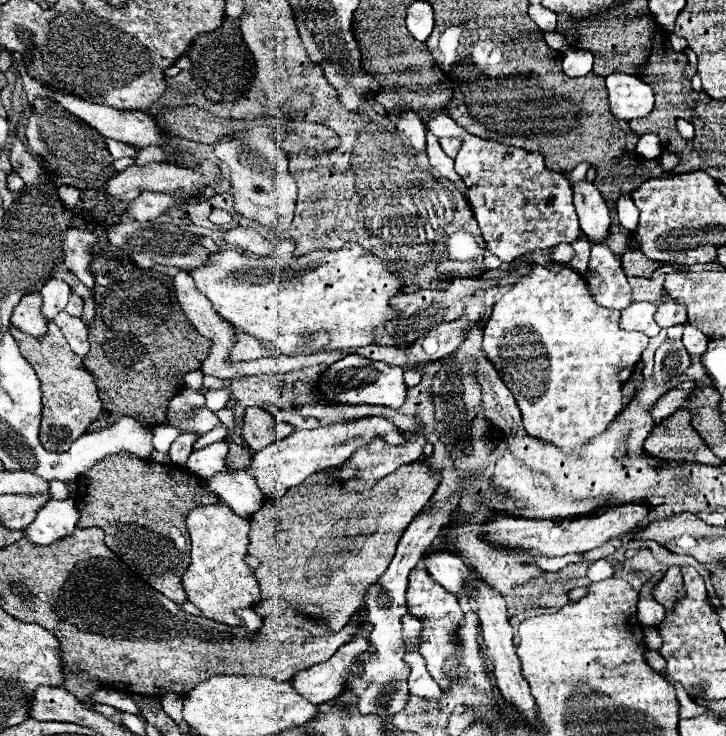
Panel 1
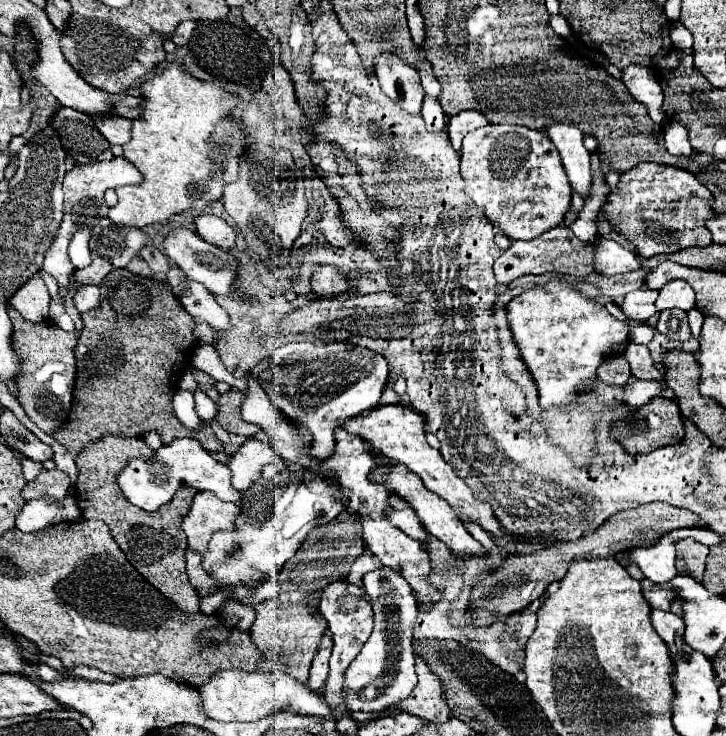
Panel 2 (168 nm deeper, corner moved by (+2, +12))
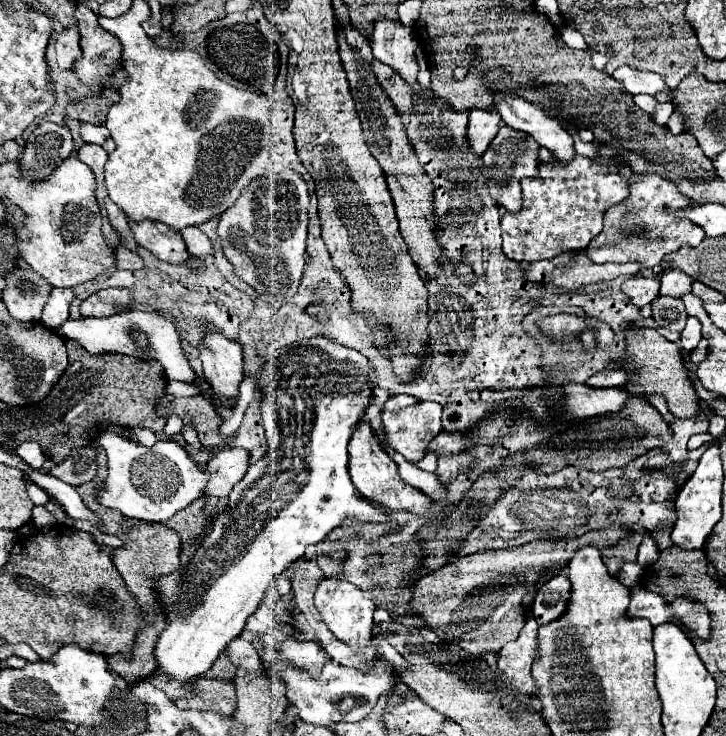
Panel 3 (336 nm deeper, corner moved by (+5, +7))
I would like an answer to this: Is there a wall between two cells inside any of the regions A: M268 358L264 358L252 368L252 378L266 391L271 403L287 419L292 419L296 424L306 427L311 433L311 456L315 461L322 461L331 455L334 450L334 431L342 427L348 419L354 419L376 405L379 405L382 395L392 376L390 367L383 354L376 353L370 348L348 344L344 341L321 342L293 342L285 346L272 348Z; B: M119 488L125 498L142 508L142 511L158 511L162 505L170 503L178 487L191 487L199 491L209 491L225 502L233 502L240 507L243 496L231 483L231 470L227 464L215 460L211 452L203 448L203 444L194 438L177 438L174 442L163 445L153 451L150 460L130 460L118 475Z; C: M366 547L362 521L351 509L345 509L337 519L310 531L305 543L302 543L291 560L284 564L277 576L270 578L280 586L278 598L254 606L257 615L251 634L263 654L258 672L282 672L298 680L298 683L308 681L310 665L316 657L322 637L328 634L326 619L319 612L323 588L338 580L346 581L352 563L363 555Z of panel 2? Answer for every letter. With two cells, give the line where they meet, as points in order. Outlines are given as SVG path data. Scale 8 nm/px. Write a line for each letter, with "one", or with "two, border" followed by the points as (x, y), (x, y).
A: one
B: one
C: one

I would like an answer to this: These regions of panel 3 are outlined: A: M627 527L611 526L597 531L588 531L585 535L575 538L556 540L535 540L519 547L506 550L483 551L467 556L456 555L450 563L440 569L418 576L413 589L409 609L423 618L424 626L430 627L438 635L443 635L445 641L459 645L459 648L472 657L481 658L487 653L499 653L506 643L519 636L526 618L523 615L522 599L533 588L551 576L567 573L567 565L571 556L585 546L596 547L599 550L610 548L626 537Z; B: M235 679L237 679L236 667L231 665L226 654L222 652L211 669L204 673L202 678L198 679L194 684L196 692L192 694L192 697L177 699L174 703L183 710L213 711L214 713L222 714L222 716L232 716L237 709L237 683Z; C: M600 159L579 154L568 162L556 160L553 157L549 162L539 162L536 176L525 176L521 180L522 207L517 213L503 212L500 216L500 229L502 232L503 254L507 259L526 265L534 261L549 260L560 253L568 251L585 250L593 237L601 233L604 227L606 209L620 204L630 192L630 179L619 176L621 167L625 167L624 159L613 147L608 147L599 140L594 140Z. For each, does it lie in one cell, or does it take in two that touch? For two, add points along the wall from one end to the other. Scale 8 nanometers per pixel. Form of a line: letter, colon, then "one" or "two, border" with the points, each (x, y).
A: one
B: two, border (202, 677), (218, 678), (234, 680)
C: one

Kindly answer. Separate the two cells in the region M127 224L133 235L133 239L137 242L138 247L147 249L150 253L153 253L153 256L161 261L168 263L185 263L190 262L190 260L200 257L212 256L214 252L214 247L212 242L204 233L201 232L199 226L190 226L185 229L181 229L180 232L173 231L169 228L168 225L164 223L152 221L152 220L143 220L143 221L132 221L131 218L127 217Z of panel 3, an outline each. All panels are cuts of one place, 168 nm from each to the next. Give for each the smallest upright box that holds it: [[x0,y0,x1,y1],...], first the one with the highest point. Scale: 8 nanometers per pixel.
[[127,217,193,264],[180,226,214,258]]

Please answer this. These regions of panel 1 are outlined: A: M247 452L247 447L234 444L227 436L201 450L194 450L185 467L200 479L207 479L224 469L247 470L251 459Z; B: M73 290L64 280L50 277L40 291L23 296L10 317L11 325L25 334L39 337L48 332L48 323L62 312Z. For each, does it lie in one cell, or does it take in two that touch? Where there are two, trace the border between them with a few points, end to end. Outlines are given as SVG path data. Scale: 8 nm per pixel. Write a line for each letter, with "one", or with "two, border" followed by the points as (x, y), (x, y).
A: two, border (229, 440), (225, 455), (225, 465), (227, 468)
B: two, border (40, 291), (39, 293), (42, 298), (40, 312), (49, 320)

